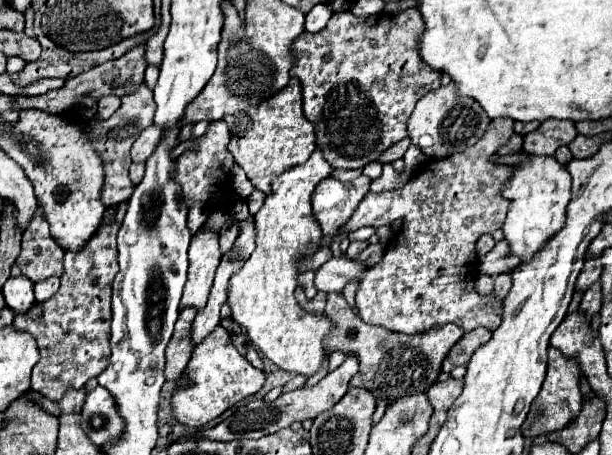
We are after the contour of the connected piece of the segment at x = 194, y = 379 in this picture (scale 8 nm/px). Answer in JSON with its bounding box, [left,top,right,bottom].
[172,326,264,428]

